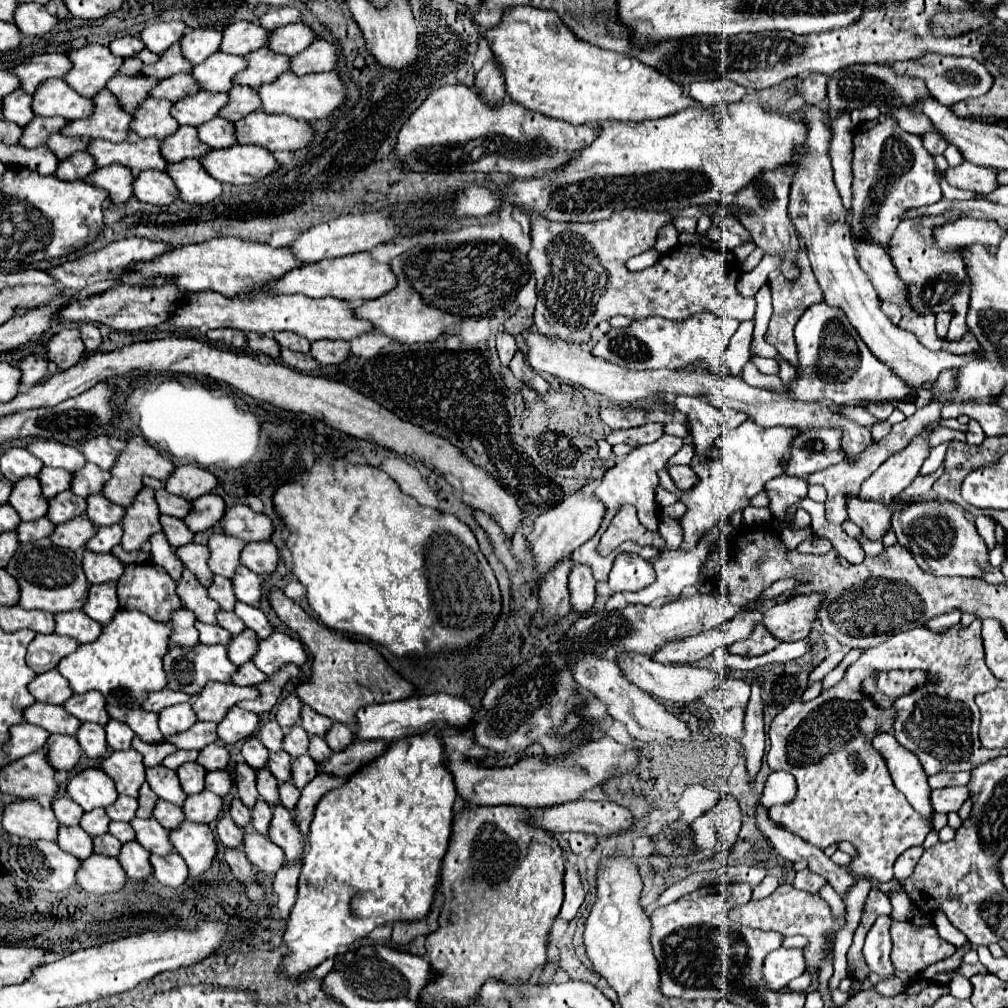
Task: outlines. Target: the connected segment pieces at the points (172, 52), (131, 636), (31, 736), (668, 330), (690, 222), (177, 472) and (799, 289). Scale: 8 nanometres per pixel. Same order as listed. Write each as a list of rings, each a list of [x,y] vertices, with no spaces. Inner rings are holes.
[[[173,44],[169,50],[165,50],[165,52],[159,56],[159,60],[157,60],[155,64],[147,66],[145,70],[141,70],[141,74],[153,76],[153,78],[161,80],[161,78],[169,78],[169,76],[173,76],[173,74],[177,74],[177,72],[191,72],[191,68],[193,68],[193,66],[191,66],[189,62],[185,62],[185,58],[181,58],[179,46]]]
[[[121,608],[117,610],[115,618],[103,626],[103,632],[97,640],[79,644],[73,654],[61,658],[57,670],[69,680],[69,686],[75,694],[99,690],[107,702],[119,706],[139,706],[141,698],[145,698],[145,692],[165,688],[163,656],[169,648],[169,634],[169,624],[153,622],[147,614]]]
[[[29,722],[15,724],[9,732],[11,732],[11,738],[3,744],[3,752],[11,760],[17,760],[17,758],[27,756],[31,752],[37,752],[39,748],[43,748],[43,744],[49,736],[47,730],[41,730],[39,726],[33,726]]]
[[[713,314],[691,316],[685,322],[665,320],[661,316],[649,316],[633,320],[625,328],[611,328],[593,346],[593,354],[627,370],[659,370],[681,368],[685,364],[701,360],[709,372],[727,374],[727,366],[721,362],[727,350],[729,338],[739,328],[739,322],[731,318],[717,318]]]
[[[677,216],[673,220],[673,225],[678,232],[696,232],[697,219],[691,217]]]
[[[177,466],[165,480],[167,492],[183,496],[185,500],[195,500],[203,494],[209,494],[215,486],[217,478],[199,466]]]
[[[803,244],[797,252],[795,266],[799,268],[799,276],[795,280],[787,280],[781,270],[775,270],[775,272],[769,274],[769,286],[771,286],[771,296],[773,296],[773,316],[771,316],[769,328],[765,332],[765,342],[775,346],[779,350],[779,354],[793,366],[799,364],[799,354],[797,354],[797,342],[793,338],[793,328],[795,328],[795,324],[801,318],[805,308],[809,308],[815,302],[823,302],[823,290],[821,290],[817,278],[811,272],[811,264],[809,264],[807,250],[805,250]]]

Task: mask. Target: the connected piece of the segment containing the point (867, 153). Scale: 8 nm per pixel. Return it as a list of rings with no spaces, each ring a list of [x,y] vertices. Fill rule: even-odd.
[[[881,112],[879,118],[865,122],[853,138],[853,202],[851,202],[851,230],[857,240],[863,242],[877,242],[885,250],[889,250],[889,240],[895,234],[901,220],[905,220],[905,214],[911,208],[929,206],[941,200],[941,188],[935,174],[935,164],[931,154],[923,148],[921,138],[915,134],[909,134],[899,128],[899,124],[889,118],[885,112]]]

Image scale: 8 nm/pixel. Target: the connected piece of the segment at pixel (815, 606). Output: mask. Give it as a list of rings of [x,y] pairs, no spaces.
[[[811,592],[793,596],[789,602],[777,602],[769,608],[769,614],[765,614],[763,624],[783,642],[805,640],[811,632],[811,624],[817,622],[817,612],[825,598],[827,596],[823,592]]]

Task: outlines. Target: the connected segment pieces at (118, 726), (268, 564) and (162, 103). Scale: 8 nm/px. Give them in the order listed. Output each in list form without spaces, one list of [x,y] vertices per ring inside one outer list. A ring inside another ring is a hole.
[[[109,720],[105,724],[105,732],[107,732],[107,744],[111,750],[127,750],[131,748],[131,738],[135,736],[133,730],[129,730],[129,726],[117,722],[117,720]]]
[[[249,542],[241,550],[241,564],[255,574],[271,574],[277,566],[277,548],[265,542]]]
[[[151,96],[145,98],[133,112],[131,130],[139,136],[155,136],[157,140],[173,134],[179,128],[179,124],[169,114],[171,106],[173,104],[169,100],[159,100]]]

